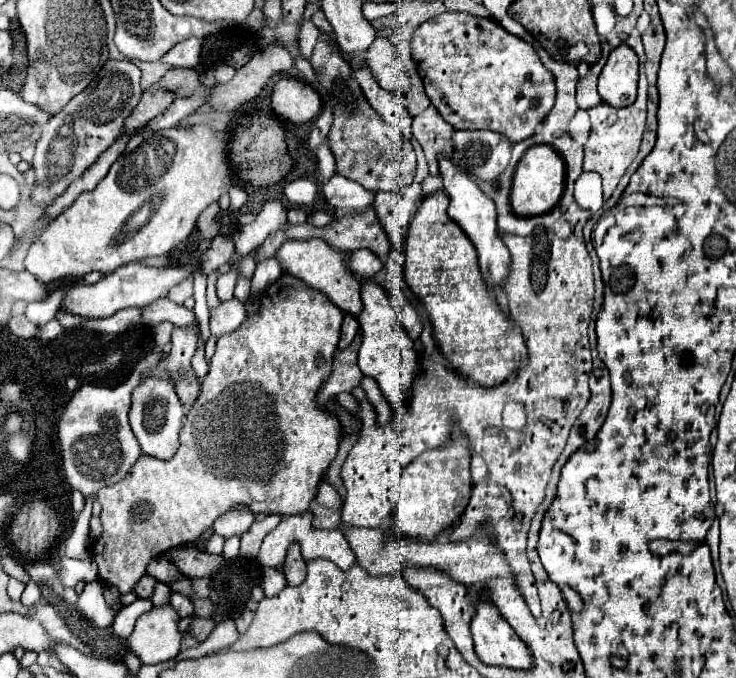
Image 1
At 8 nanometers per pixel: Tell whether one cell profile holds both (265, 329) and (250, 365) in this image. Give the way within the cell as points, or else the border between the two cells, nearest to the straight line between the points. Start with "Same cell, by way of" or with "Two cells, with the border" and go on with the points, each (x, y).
Same cell, by way of (265, 349)

